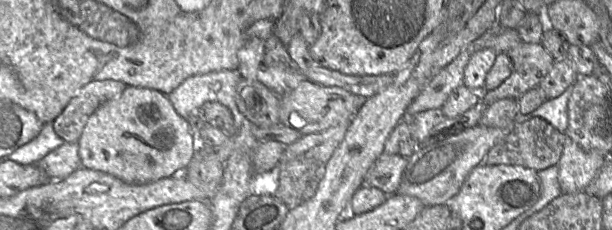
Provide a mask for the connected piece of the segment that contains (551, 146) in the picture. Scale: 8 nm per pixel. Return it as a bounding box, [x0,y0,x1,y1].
[482,117,565,171]

